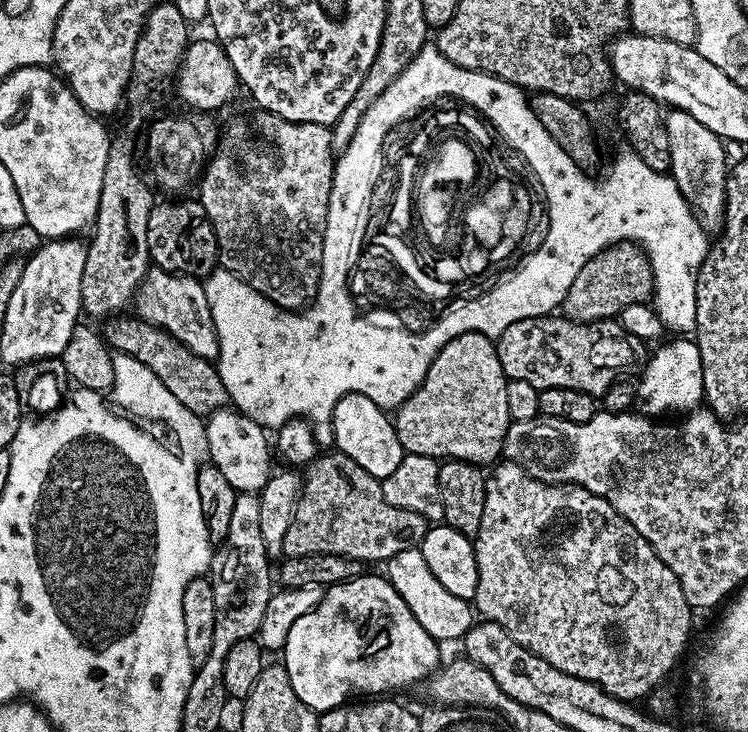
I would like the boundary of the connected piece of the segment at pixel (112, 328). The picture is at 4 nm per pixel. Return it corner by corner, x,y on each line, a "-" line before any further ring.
117,314
104,326
102,335
109,349
122,356
138,358
138,362
149,368
162,382
162,386
166,386
166,390
170,390
170,394
174,394
174,398
178,398
178,402
182,402
182,406
186,406
192,415
208,418
212,413
229,407
228,391
220,377
219,367
213,361
198,358
166,330
147,324
135,314

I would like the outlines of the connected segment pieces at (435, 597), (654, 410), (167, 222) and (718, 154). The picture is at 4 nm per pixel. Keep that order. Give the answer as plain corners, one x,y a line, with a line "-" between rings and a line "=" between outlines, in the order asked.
419,547
399,551
386,562
385,568
386,578
394,586
394,590
398,591
399,596
410,607
410,612
418,619
422,628
437,642
446,644
450,640
461,641
472,628
476,618
471,603
451,594
450,590
442,586
438,578
430,573
430,566
=
672,338
648,360
638,379
638,408
649,418
664,418
667,412
687,414
701,407
704,399
702,386
702,354
692,338
=
168,198
165,204
153,203
150,222
146,222
148,259
155,267
174,272
177,276
209,276
218,267
220,251
215,240
214,227
199,199
=
669,111
664,118
666,134
670,140
670,162
672,163
670,175
672,181
678,186
685,202
692,207
694,218
698,226
709,234
715,234
720,224
725,223
724,207
726,198
726,186
728,185
728,173
730,171
730,159
724,153
725,141
721,140
698,118
690,118
690,114

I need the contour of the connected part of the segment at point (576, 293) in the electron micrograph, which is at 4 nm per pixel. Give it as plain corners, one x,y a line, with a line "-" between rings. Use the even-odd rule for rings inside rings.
611,244
597,256
589,257
586,266
578,270
570,290
566,290
566,298
562,305
562,316
575,323
594,323
596,320
611,320
619,317
624,307
632,303
645,303
652,300
652,267
648,255
638,244

